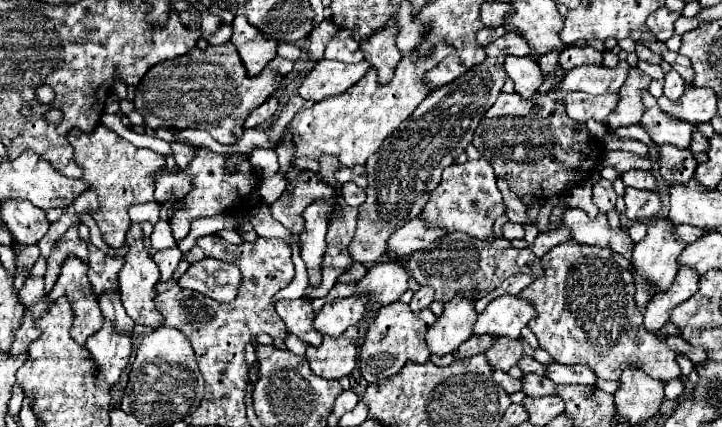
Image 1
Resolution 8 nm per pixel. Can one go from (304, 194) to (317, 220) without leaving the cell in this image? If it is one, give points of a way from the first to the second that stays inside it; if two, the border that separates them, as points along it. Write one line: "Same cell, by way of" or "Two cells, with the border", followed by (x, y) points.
Two cells, with the border (298, 237), (304, 231), (303, 213), (305, 209), (311, 203), (315, 203), (316, 200), (334, 201)

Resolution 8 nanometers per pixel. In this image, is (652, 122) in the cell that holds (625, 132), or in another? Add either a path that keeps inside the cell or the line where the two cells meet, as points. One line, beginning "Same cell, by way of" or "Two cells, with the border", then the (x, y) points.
Two cells, with the border (639, 124), (639, 127), (643, 127), (643, 129), (645, 129), (645, 131), (649, 133), (649, 137), (651, 137), (651, 141), (653, 141), (654, 144)

